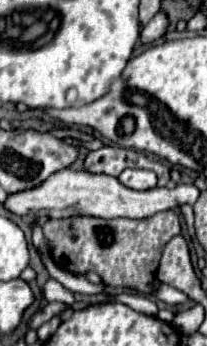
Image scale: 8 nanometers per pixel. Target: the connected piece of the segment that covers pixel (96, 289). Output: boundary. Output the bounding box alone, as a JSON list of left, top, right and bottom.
[40,255,105,295]

